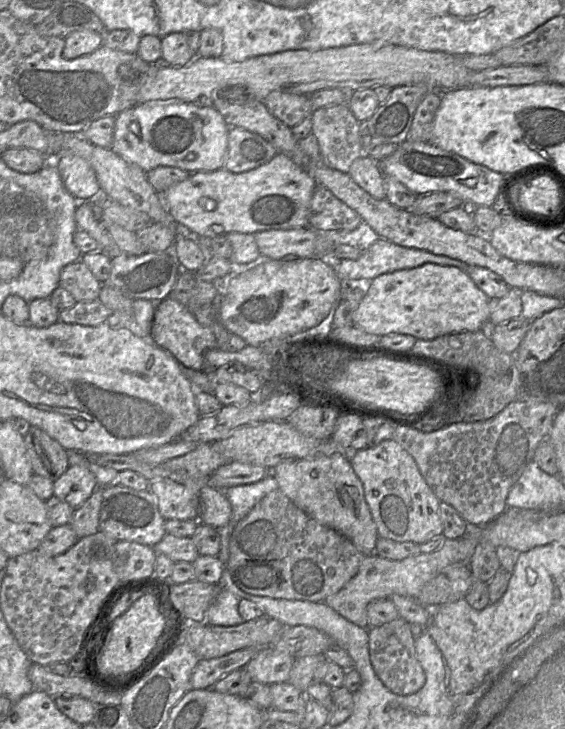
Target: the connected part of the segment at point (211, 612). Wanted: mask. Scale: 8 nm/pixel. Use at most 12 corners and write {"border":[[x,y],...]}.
{"border":[[219,587],[205,622],[235,626],[244,622],[240,599]]}

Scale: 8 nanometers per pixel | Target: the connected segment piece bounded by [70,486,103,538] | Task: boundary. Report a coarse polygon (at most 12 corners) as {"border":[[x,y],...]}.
{"border":[[99,486],[74,509],[70,525],[78,538],[99,531]]}

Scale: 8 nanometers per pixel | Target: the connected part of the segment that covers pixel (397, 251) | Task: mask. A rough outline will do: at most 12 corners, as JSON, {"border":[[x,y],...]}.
{"border":[[378,238],[359,258],[320,259],[340,280],[367,280],[426,263],[466,263]]}

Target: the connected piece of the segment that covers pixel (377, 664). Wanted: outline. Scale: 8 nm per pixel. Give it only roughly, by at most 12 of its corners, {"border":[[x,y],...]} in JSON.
{"border":[[411,625],[369,627],[379,678],[409,695],[425,684]]}

